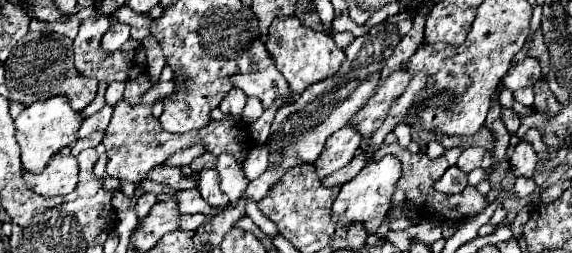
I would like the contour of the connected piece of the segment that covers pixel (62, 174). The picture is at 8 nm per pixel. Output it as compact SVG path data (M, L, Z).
M63 147L53 159L49 159L43 173L27 173L25 171L25 185L37 191L39 195L55 197L55 195L69 195L77 187L77 159L71 155L69 147Z

